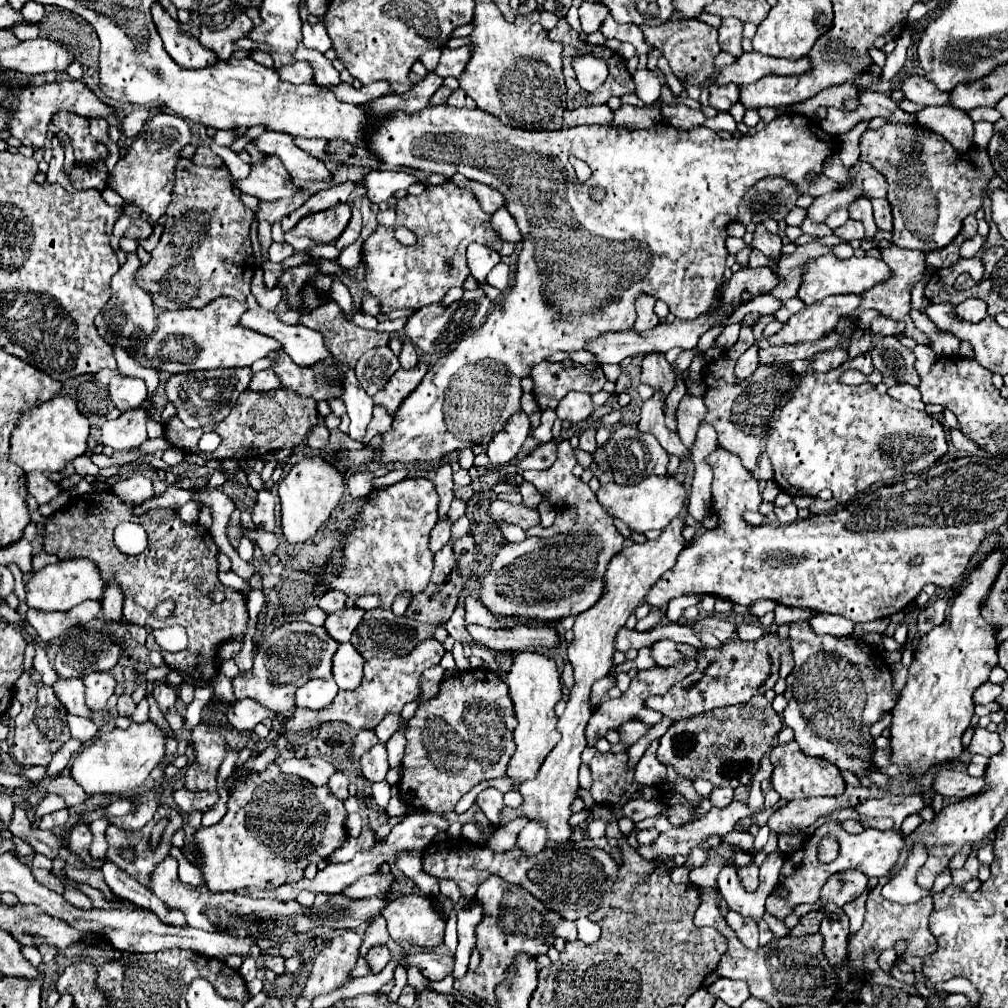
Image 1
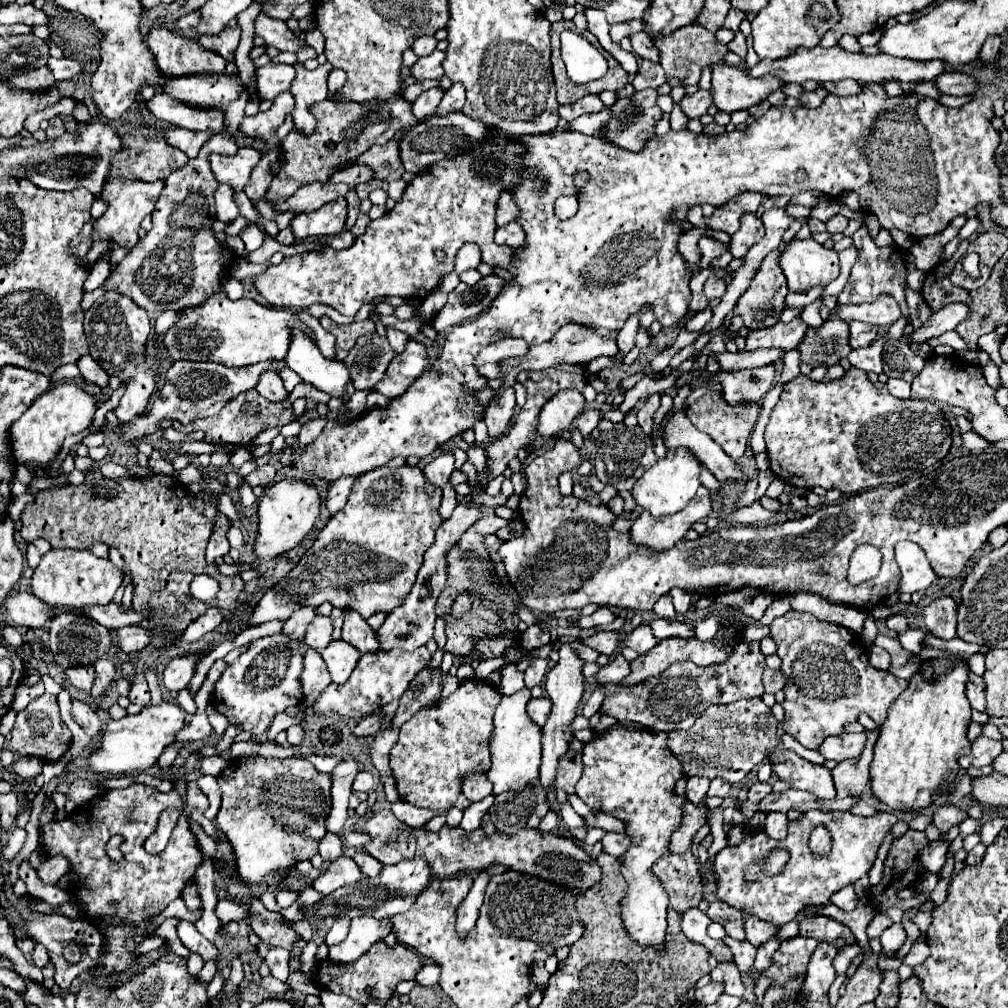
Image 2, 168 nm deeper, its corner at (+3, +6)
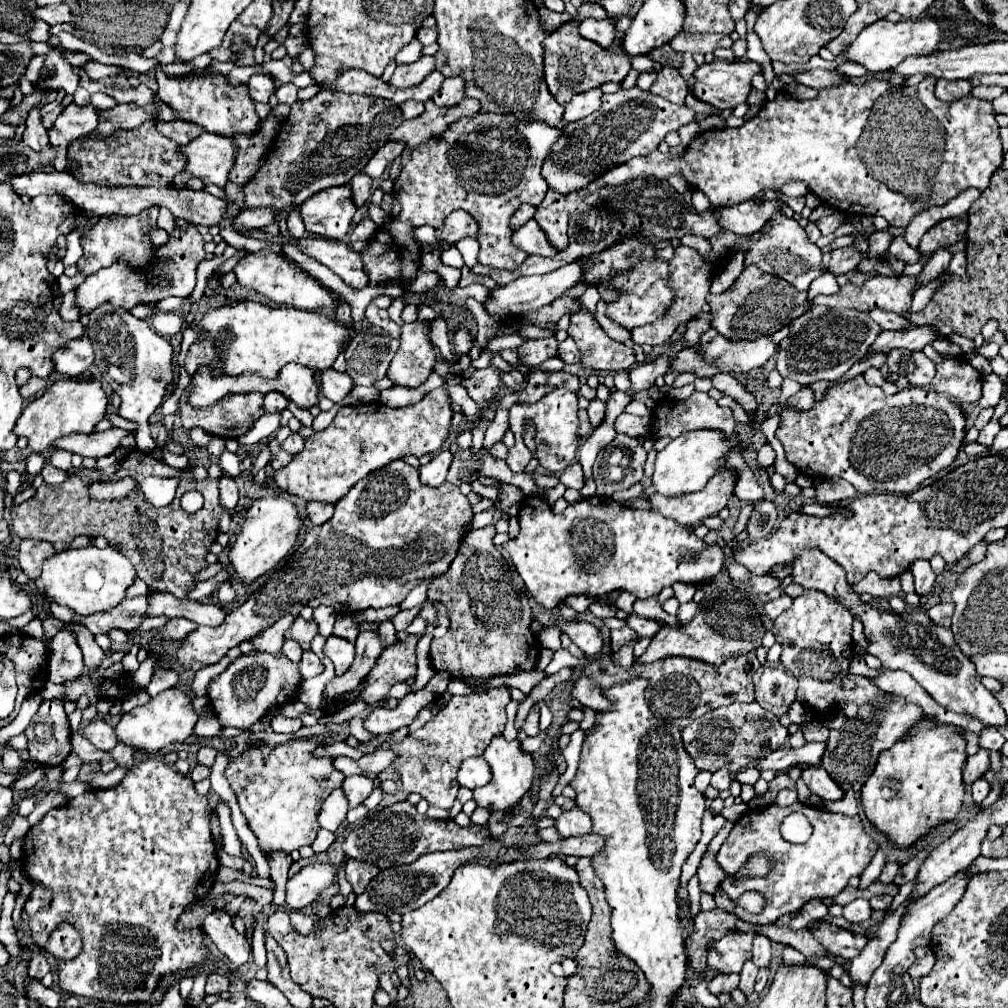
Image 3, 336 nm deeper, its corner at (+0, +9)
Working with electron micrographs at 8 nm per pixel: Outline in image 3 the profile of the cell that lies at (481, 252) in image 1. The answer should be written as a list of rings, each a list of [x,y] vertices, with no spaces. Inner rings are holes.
[[[455,246],[449,248],[449,250],[443,250],[443,252],[441,252],[441,258],[443,258],[443,262],[445,262],[447,266],[453,266],[453,268],[463,268],[463,266],[465,266],[463,256],[459,254],[459,250],[457,250]]]

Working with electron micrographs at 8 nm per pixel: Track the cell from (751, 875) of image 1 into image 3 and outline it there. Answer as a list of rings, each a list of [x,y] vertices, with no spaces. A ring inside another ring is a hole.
[[[769,804],[765,808],[747,810],[737,824],[733,826],[731,834],[717,852],[717,864],[727,876],[735,876],[743,864],[743,850],[751,850],[753,854],[763,854],[771,858],[775,864],[763,878],[741,878],[741,880],[723,880],[721,888],[725,894],[737,902],[737,898],[745,890],[761,892],[765,898],[765,908],[757,916],[743,916],[743,908],[735,906],[735,916],[751,924],[775,924],[777,918],[801,910],[805,902],[811,898],[835,898],[849,882],[851,876],[859,876],[871,862],[873,854],[877,852],[877,844],[865,834],[859,816],[843,816],[833,812],[823,812],[819,808],[807,804],[791,804],[791,806],[777,806]],[[791,812],[803,812],[813,826],[813,834],[805,844],[791,844],[785,842],[779,834],[779,826],[785,816]]]

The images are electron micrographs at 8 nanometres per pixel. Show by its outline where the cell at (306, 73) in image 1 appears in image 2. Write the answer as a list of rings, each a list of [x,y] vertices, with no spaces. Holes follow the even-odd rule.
[[[268,63],[260,69],[256,69],[258,83],[260,83],[260,99],[274,99],[276,95],[290,89],[296,69],[286,63]]]

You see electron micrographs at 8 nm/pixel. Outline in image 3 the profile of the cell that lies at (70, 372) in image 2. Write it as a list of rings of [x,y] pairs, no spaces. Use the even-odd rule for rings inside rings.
[[[33,376],[25,386],[21,386],[21,388],[19,388],[19,392],[21,392],[23,400],[29,400],[31,396],[35,396],[37,392],[41,392],[41,390],[45,390],[45,388],[47,388],[47,380]]]

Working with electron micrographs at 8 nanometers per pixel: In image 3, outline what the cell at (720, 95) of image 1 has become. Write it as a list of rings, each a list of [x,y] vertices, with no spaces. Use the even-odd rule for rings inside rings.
[[[637,86],[629,90],[617,90],[615,94],[603,94],[601,108],[597,112],[561,128],[563,134],[551,146],[551,152],[541,168],[541,176],[549,188],[559,194],[587,188],[587,184],[603,172],[625,164],[635,156],[645,156],[657,150],[669,132],[693,122],[693,118],[695,112],[685,104],[667,104],[667,100],[661,96],[655,96],[649,90],[641,90]]]

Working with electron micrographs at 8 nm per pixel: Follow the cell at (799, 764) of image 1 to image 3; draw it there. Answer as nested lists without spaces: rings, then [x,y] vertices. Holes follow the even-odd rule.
[[[821,766],[803,770],[801,778],[809,786],[809,790],[823,800],[841,800],[845,796],[845,792],[831,780],[831,776]]]

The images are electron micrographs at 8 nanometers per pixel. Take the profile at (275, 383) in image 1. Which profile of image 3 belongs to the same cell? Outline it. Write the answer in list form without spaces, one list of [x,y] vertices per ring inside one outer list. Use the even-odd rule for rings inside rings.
[[[269,392],[263,402],[263,412],[267,412],[267,414],[281,412],[285,406],[287,406],[287,400],[283,400],[283,396],[279,396],[279,392]]]

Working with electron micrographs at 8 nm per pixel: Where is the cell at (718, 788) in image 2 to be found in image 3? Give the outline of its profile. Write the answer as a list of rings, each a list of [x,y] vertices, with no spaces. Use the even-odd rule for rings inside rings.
[[[719,768],[717,772],[713,772],[713,778],[711,778],[711,786],[717,788],[717,790],[727,790],[731,784],[731,774],[723,768]]]

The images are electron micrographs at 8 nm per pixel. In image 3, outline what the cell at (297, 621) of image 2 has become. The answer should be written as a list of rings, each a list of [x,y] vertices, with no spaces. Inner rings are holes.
[[[285,640],[285,644],[283,644],[283,654],[285,654],[291,662],[299,662],[303,650],[301,650],[301,646],[299,646],[297,642],[293,642],[293,640]]]

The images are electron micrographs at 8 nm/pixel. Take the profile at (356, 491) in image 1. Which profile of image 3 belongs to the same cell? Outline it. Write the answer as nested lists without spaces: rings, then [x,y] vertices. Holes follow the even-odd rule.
[[[307,504],[305,516],[311,520],[313,526],[325,524],[333,516],[333,504]]]

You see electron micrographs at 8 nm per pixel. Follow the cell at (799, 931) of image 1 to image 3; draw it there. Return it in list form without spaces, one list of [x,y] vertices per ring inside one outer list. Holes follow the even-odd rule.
[[[827,922],[815,924],[811,932],[833,956],[841,960],[853,960],[855,956],[859,956],[859,952],[867,944],[867,938],[863,934],[853,936],[849,930],[841,930]]]

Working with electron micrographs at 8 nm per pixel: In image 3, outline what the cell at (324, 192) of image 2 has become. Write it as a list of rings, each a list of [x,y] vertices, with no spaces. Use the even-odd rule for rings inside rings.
[[[251,208],[251,210],[243,210],[235,218],[233,230],[237,234],[241,234],[241,236],[247,236],[251,230],[263,228],[263,226],[271,224],[273,222],[273,212],[275,212],[275,208]]]

